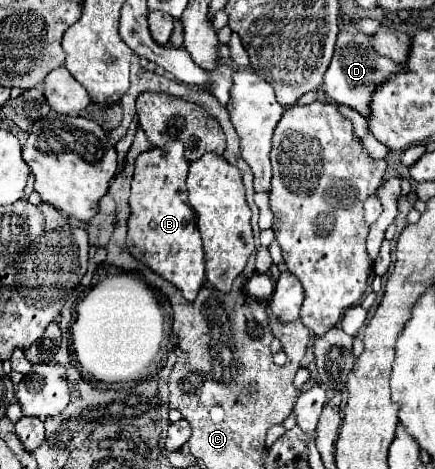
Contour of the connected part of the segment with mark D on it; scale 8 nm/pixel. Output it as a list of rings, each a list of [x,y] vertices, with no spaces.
[[[340,31],[336,49],[334,49],[334,57],[324,75],[322,87],[332,101],[348,105],[348,107],[356,109],[358,113],[362,113],[364,117],[368,117],[368,101],[370,101],[372,89],[376,89],[376,85],[380,81],[386,81],[386,77],[390,77],[392,73],[396,73],[400,69],[402,69],[402,65],[398,65],[386,57],[380,57],[378,53],[374,53],[370,49],[370,39],[366,33]]]

